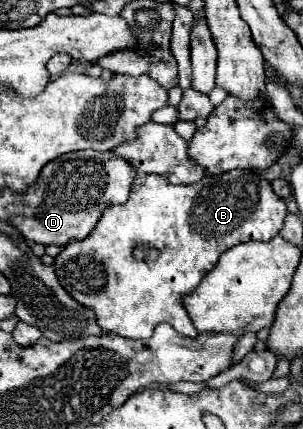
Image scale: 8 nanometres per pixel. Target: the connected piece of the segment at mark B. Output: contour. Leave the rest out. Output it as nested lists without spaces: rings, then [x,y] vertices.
[[[231,170],[219,176],[203,176],[199,182],[189,186],[173,186],[161,176],[143,174],[135,180],[129,200],[107,208],[87,240],[75,240],[61,250],[55,258],[55,272],[63,288],[75,300],[95,310],[99,326],[107,332],[125,338],[149,338],[157,324],[167,322],[179,334],[195,338],[199,332],[187,316],[183,298],[199,286],[203,276],[213,270],[225,250],[239,242],[267,242],[277,236],[285,214],[285,202],[255,170]]]

